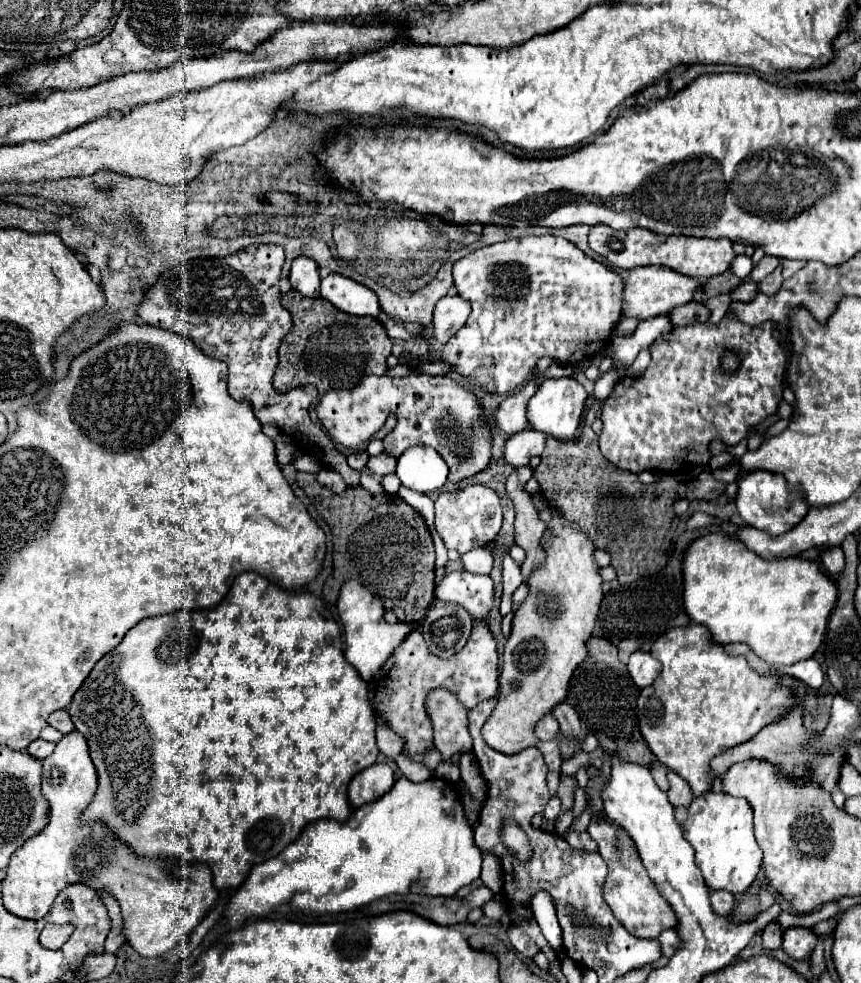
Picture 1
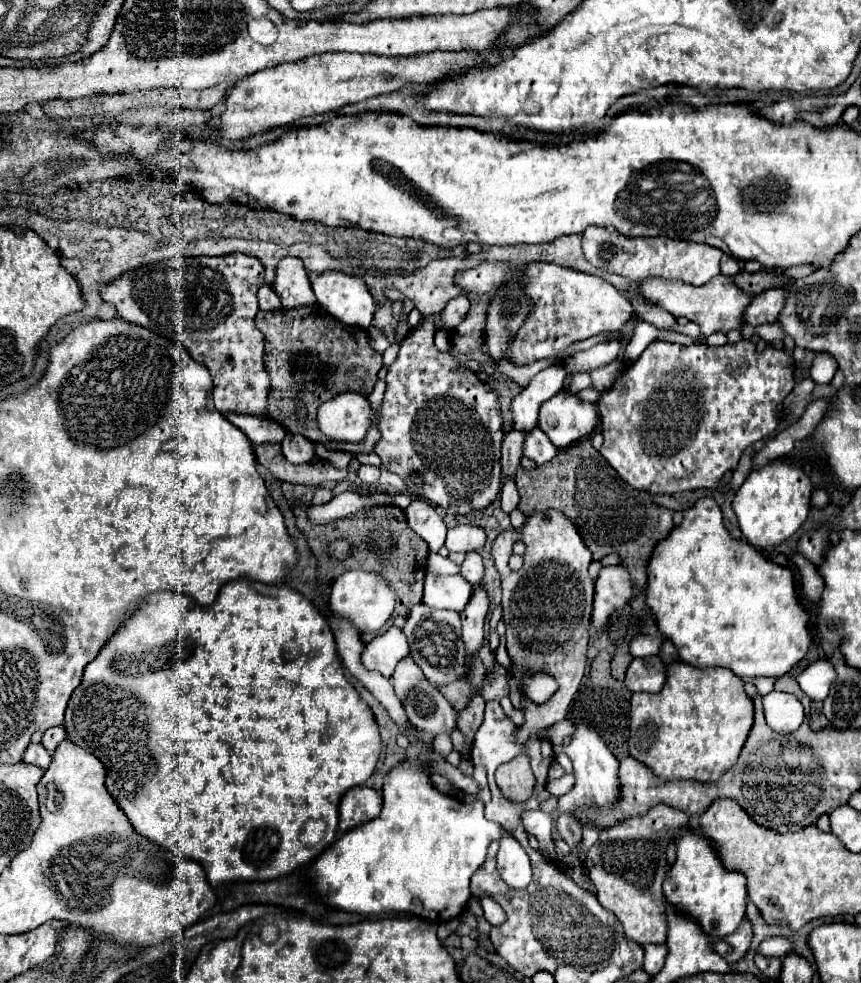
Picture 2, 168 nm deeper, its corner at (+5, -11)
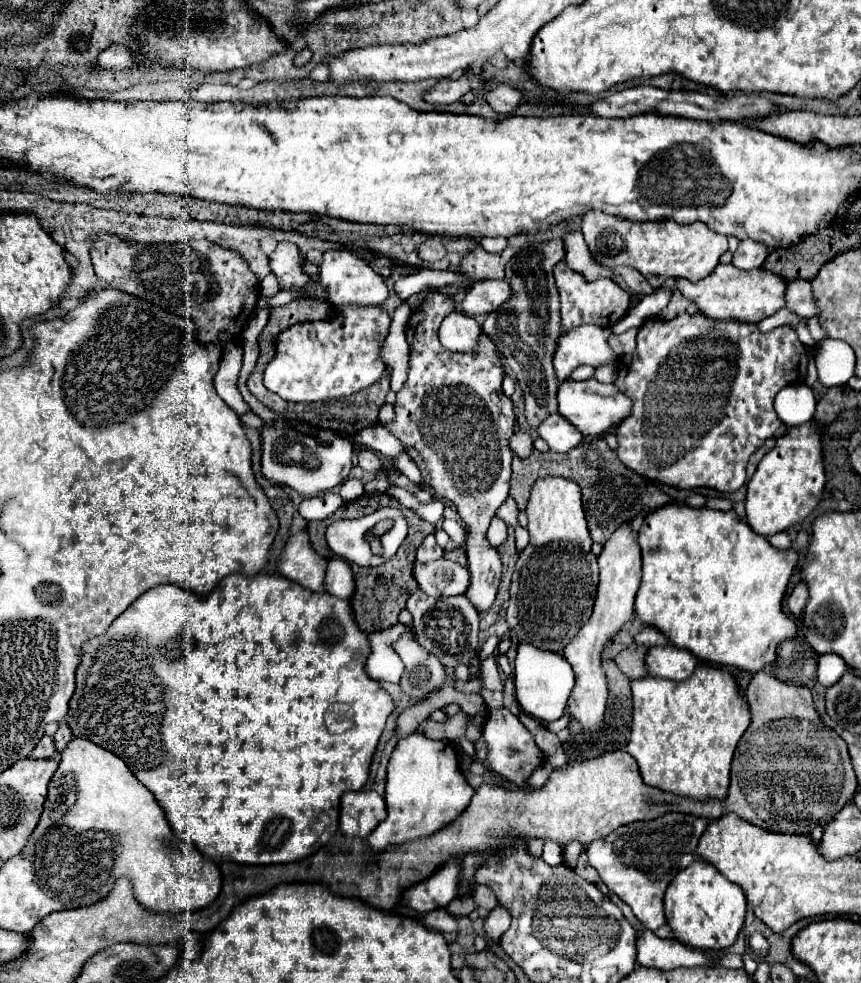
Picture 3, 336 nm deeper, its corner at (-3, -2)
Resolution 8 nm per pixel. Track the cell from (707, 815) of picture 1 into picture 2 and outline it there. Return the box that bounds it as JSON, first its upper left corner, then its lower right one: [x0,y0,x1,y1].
[664,830,746,940]

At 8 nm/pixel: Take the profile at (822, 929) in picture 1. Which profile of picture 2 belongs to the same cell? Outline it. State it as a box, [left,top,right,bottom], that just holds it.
[757,936,792,957]

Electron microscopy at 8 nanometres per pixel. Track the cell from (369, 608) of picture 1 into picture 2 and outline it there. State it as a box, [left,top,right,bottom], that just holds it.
[330,570,396,632]

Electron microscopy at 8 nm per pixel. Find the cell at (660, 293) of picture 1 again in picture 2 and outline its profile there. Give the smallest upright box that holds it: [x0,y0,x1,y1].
[638,274,752,336]

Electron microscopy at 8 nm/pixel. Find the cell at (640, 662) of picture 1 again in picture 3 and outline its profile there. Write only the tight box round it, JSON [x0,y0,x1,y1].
[646,647,698,681]

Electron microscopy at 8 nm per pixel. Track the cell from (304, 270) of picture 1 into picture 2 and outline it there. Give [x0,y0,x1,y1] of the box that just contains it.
[272,258,316,308]

